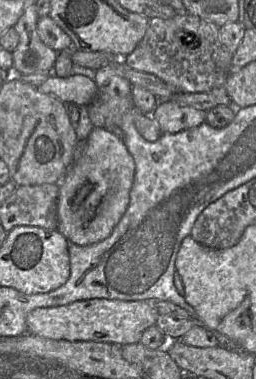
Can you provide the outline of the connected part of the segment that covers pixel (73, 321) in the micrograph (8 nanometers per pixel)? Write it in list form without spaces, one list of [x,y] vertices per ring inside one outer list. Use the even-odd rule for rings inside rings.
[[[96,298],[65,306],[34,309],[27,315],[26,323],[27,333],[48,339],[126,345],[138,343],[143,332],[156,324],[158,316],[152,301]]]

